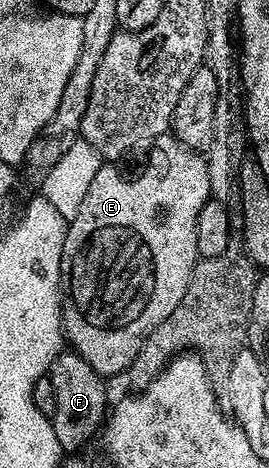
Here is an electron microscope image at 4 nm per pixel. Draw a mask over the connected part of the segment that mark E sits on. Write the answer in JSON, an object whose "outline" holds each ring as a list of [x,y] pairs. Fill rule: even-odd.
{"outline":[[[163,135],[153,142],[154,150],[150,153],[150,158],[146,161],[146,166],[142,169],[139,177],[134,177],[131,181],[125,181],[118,174],[118,165],[114,163],[104,163],[100,171],[92,178],[92,183],[88,183],[88,191],[84,191],[84,199],[80,199],[80,211],[76,211],[74,217],[69,218],[66,226],[66,238],[62,244],[62,258],[60,259],[60,279],[62,284],[60,292],[62,295],[62,332],[65,340],[72,344],[73,352],[79,353],[95,373],[103,379],[111,379],[117,373],[125,374],[130,368],[130,364],[136,359],[140,347],[146,342],[146,336],[172,311],[176,311],[176,303],[184,299],[184,291],[188,287],[188,279],[192,279],[194,266],[198,264],[198,248],[196,247],[196,219],[200,215],[200,207],[204,207],[206,201],[211,200],[210,176],[206,166],[206,158],[201,152],[188,149],[178,142],[173,135]]]}

